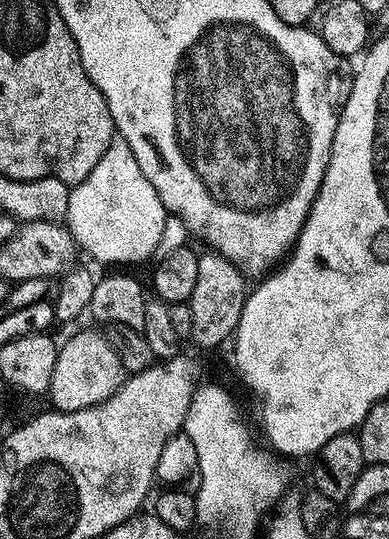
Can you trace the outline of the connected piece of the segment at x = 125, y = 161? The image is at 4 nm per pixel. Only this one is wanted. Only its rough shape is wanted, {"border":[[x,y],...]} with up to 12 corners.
{"border":[[117,134],[69,191],[66,227],[104,264],[156,256],[168,215]]}

